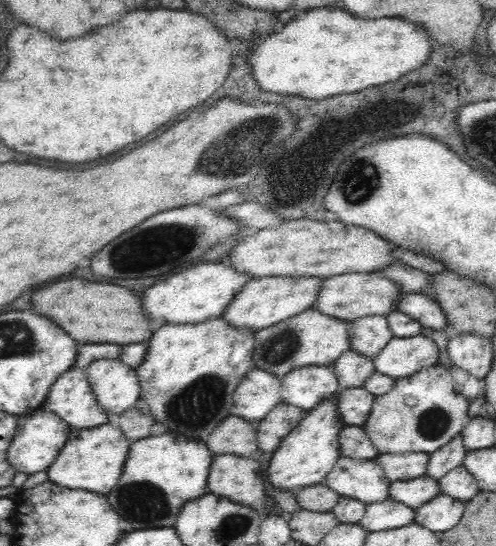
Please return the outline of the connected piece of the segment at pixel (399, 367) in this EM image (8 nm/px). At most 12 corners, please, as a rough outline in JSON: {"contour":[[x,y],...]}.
{"contour":[[423,335],[394,338],[372,360],[397,380],[435,366]]}

